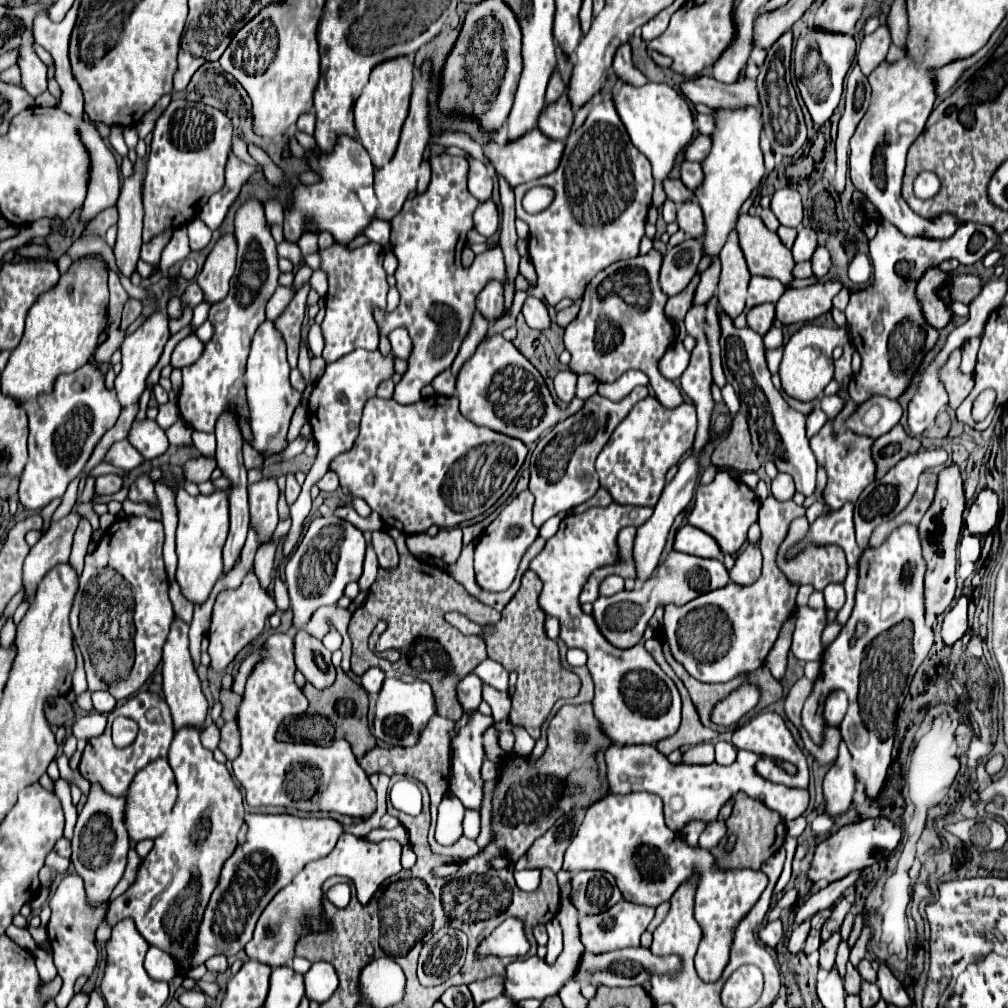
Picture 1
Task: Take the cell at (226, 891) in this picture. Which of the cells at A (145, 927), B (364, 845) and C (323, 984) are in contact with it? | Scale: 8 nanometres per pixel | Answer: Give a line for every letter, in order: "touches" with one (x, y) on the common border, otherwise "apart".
A: touches (207, 904)
B: touches (287, 885)
C: apart

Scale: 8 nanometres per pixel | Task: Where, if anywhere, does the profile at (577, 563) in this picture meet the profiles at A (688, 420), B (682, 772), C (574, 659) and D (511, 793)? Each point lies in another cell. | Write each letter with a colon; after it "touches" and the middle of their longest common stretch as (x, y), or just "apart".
A: touches (632, 504)
B: touches (633, 744)
C: touches (583, 650)
D: touches (600, 723)

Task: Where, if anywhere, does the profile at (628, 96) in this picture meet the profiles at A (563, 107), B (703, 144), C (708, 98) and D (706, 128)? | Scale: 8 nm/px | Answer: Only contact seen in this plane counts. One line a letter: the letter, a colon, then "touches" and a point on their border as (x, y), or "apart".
A: apart
B: touches (688, 144)
C: touches (684, 97)
D: touches (694, 123)

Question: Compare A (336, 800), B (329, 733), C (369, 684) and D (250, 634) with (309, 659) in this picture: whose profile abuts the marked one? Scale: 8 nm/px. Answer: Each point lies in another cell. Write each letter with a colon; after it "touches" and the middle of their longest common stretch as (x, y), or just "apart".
A: touches (293, 651)
B: touches (326, 686)
C: apart
D: apart

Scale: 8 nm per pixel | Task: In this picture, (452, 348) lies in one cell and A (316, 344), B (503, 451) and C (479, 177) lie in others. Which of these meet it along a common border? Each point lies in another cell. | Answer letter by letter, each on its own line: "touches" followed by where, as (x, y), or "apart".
A: apart
B: touches (412, 402)
C: touches (466, 182)

